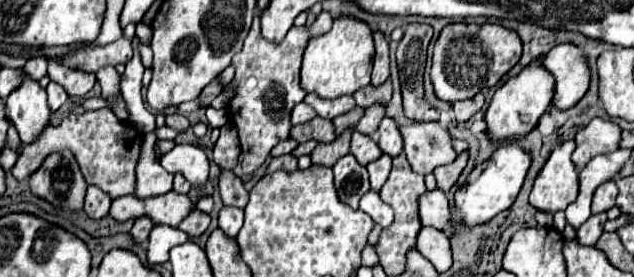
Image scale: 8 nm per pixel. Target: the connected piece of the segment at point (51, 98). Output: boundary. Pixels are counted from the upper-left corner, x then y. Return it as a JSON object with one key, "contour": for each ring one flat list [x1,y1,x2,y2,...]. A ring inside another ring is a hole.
{"contour":[[50,82,50,84,46,86,46,92,48,92,48,104,50,104,50,110,52,110,52,112,58,110,58,108,68,100,66,90,64,90,62,86,54,84,54,82]]}

